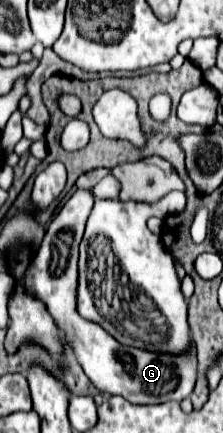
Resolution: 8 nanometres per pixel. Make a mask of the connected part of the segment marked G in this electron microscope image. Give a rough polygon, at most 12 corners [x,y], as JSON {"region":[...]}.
{"region":[[77,189],[17,279],[61,325],[91,383],[135,405],[183,401],[181,357],[117,343],[75,309],[95,205]]}

